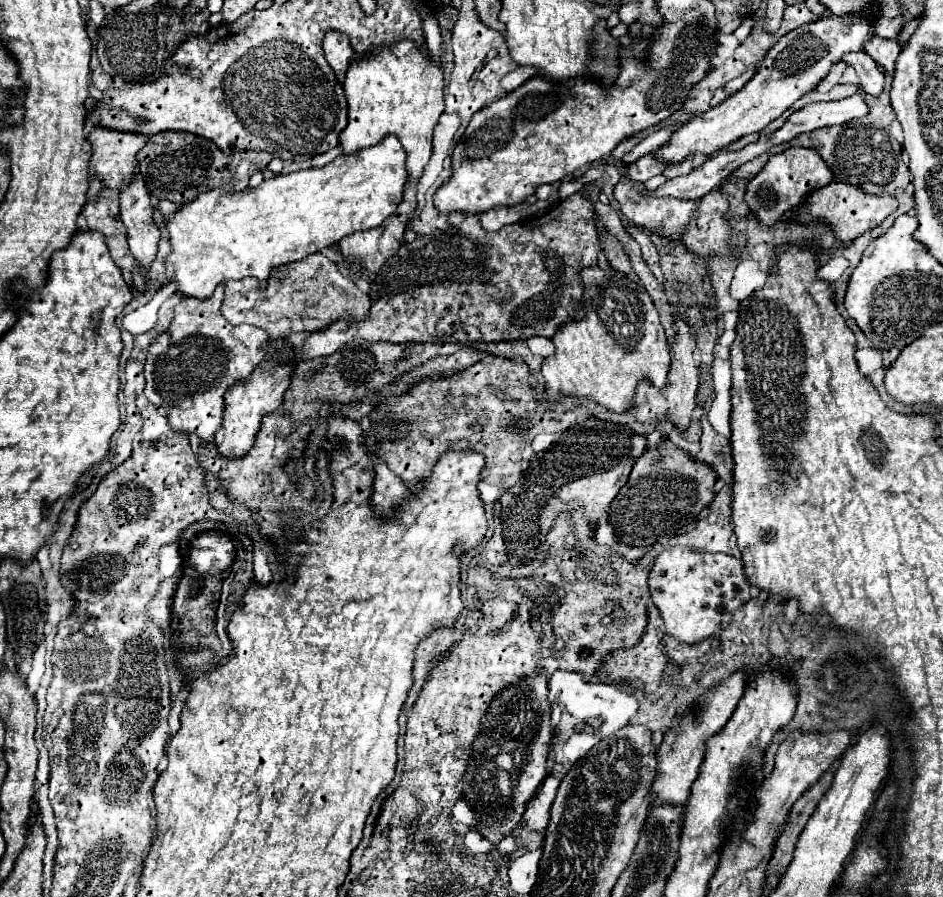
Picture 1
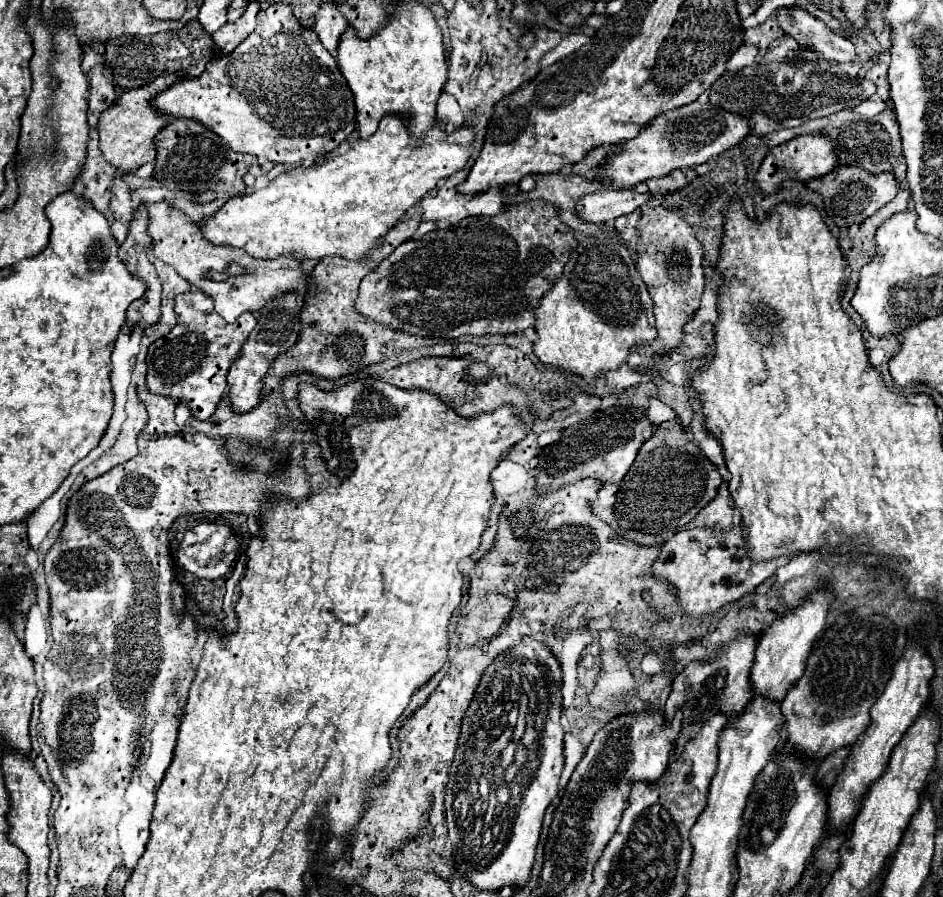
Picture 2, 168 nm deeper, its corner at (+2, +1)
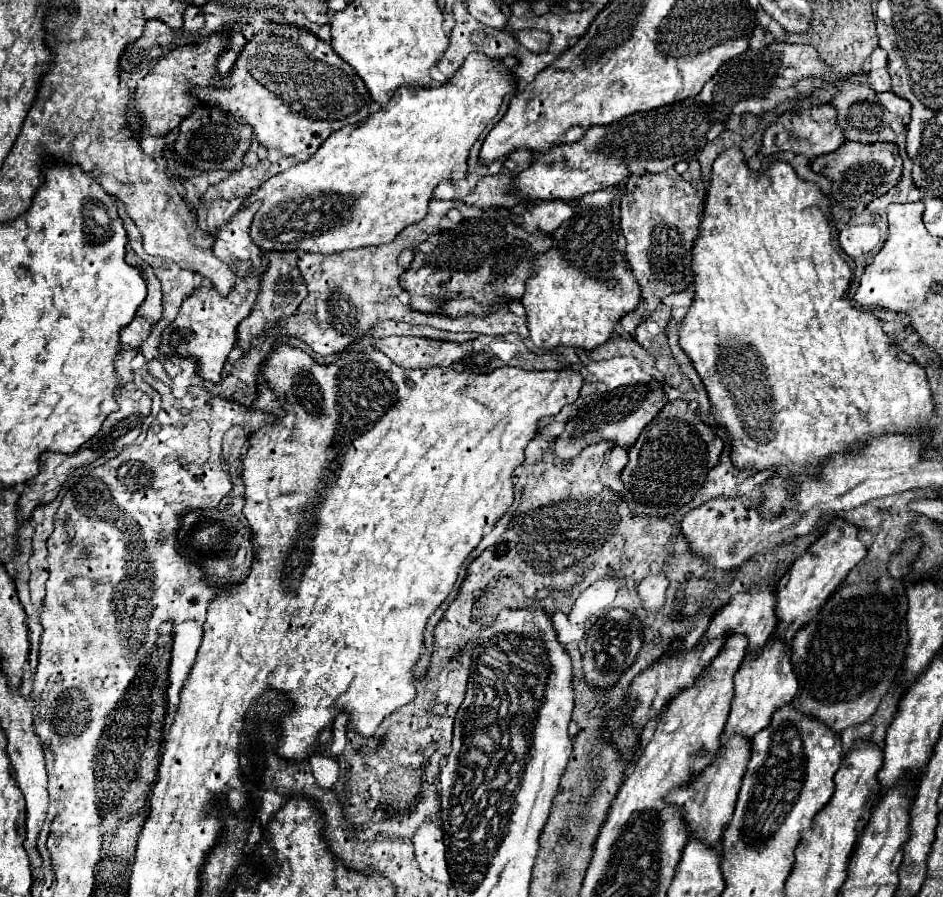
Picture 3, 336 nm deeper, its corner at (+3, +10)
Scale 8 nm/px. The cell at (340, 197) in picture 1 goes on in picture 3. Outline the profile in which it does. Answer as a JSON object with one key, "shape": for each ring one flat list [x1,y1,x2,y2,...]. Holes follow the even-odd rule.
{"shape":[[473,53,467,55,465,63,461,65,461,69,443,85,439,87,401,87,391,101,381,107,377,113,369,115,365,121,357,123,357,125,347,125,343,127,343,131,335,131,321,147,319,151,305,163,299,163,295,167,289,167,287,171,267,179,253,195,251,199,259,199,263,205,257,211,253,223,251,223,251,239,261,247,261,251,311,251,311,253,321,253,321,255,329,255,329,253,339,253,339,251,347,251,347,249,357,249,357,247,367,247,367,245,383,245,383,243,391,243,405,227,421,221,427,215,427,205,433,199,433,189,445,179,451,177,453,181,463,179,463,175,467,175,467,157,469,151,473,147,473,143,479,139,481,131,487,127,487,123,497,115,503,97,511,91,515,91,517,87,517,79,511,71,511,67,507,67,503,61,495,61,485,57,483,53]]}

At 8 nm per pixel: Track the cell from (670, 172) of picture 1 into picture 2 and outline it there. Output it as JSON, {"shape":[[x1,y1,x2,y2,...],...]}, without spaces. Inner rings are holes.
{"shape":[[674,170,666,176,652,178,646,182,650,186,650,192,654,200,646,206,642,206,642,216,638,222,640,232,640,248,638,252,638,272,648,286,648,292,654,300,654,318,658,328,658,338,652,344,642,344,632,352,628,358,628,366,634,372,640,372,644,368,656,370,656,362,674,352,684,338,684,324,688,324,694,316,694,312,700,308,700,300,704,294,704,272,702,272,702,244,696,240,692,228,682,220,678,210,666,210,662,206,662,196,668,192,680,190,680,186,686,184,686,178,682,170]]}

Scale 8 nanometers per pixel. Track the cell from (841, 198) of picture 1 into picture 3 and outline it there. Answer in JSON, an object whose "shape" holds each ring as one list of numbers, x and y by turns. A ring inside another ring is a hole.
{"shape":[[845,141,837,151,821,155,813,161,813,171,827,175,833,181,833,197,843,207,857,207,861,203,871,203,877,197,883,197,891,187,901,179,903,163,895,143,855,143]]}

